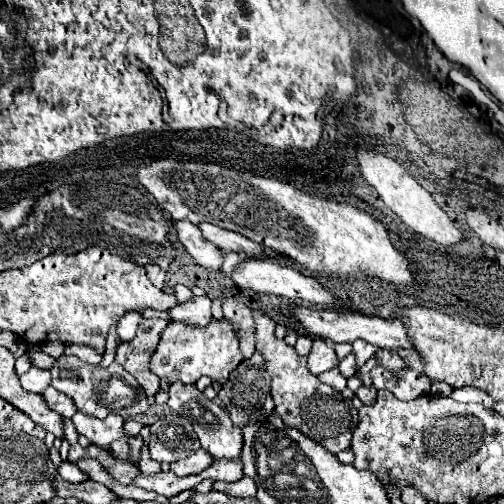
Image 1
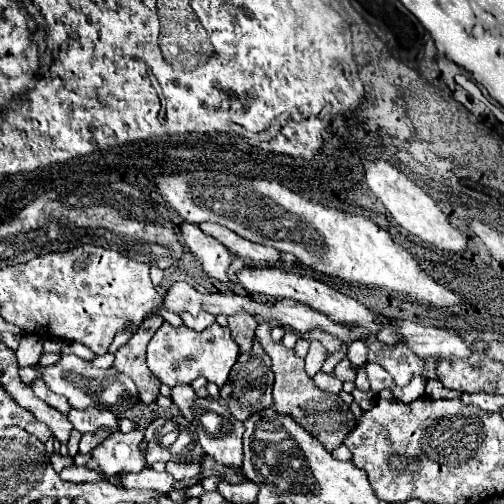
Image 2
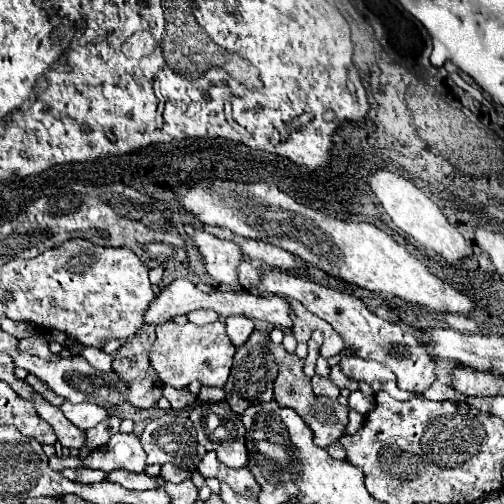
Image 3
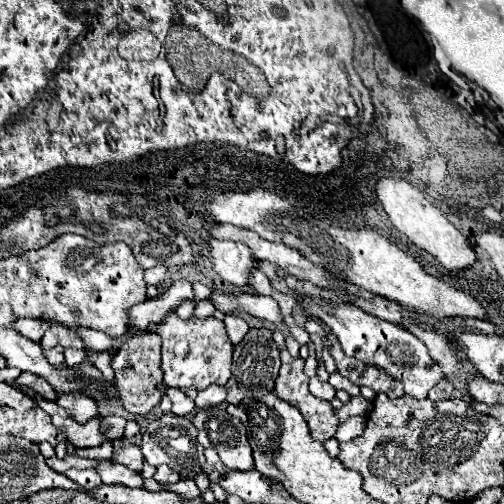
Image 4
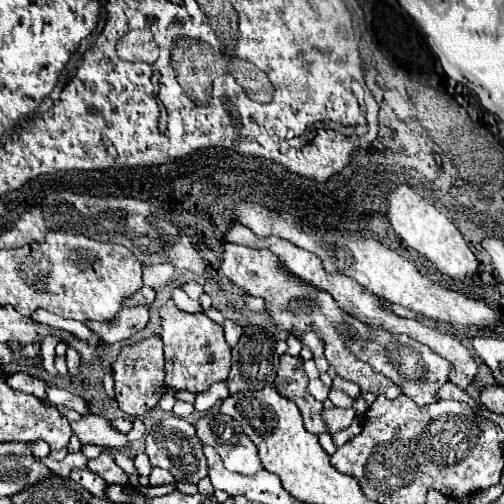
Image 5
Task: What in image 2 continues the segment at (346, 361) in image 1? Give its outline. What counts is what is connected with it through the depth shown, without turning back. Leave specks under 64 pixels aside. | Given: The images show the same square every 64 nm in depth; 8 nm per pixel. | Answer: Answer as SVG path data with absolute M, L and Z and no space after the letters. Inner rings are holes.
M344 358L344 360L334 368L334 376L338 376L342 382L352 382L352 380L356 380L356 370L352 368L350 360Z

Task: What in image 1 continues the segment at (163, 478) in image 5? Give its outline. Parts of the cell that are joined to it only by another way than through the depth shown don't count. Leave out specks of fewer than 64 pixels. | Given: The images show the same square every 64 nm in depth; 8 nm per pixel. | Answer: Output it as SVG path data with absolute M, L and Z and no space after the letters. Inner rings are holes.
M198 450L198 452L194 452L192 456L170 464L170 470L172 470L176 476L190 476L190 474L202 472L202 470L208 468L212 462L214 462L214 458L212 458L206 450Z

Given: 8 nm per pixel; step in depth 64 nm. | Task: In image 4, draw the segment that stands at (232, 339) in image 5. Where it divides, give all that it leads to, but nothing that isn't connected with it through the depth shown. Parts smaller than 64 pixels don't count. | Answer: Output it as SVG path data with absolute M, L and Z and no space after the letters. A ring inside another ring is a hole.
M226 316L224 318L224 324L226 324L226 332L228 332L228 336L230 336L230 340L232 340L232 344L236 346L236 344L240 344L240 340L246 336L246 332L250 330L250 326L248 326L248 322L246 320L242 320L242 318L238 318L238 316Z

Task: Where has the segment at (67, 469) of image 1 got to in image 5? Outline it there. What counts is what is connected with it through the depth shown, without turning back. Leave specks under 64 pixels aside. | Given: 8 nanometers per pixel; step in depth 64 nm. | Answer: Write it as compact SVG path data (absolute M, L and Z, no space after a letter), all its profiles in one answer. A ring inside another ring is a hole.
M84 468L84 470L72 470L72 472L70 472L70 478L76 480L82 488L86 488L92 496L96 496L96 498L104 498L106 482L100 480L100 476L96 476L94 472L90 472L88 468Z

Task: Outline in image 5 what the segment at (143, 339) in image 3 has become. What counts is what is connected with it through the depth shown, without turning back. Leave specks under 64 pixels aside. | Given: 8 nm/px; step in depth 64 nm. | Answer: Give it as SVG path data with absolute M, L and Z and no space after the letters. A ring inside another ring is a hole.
M160 336L144 338L136 344L124 346L118 354L116 362L112 364L114 382L116 382L116 400L120 410L124 410L128 416L142 416L150 408L158 404L158 400L164 396L164 352L162 352L162 340Z

